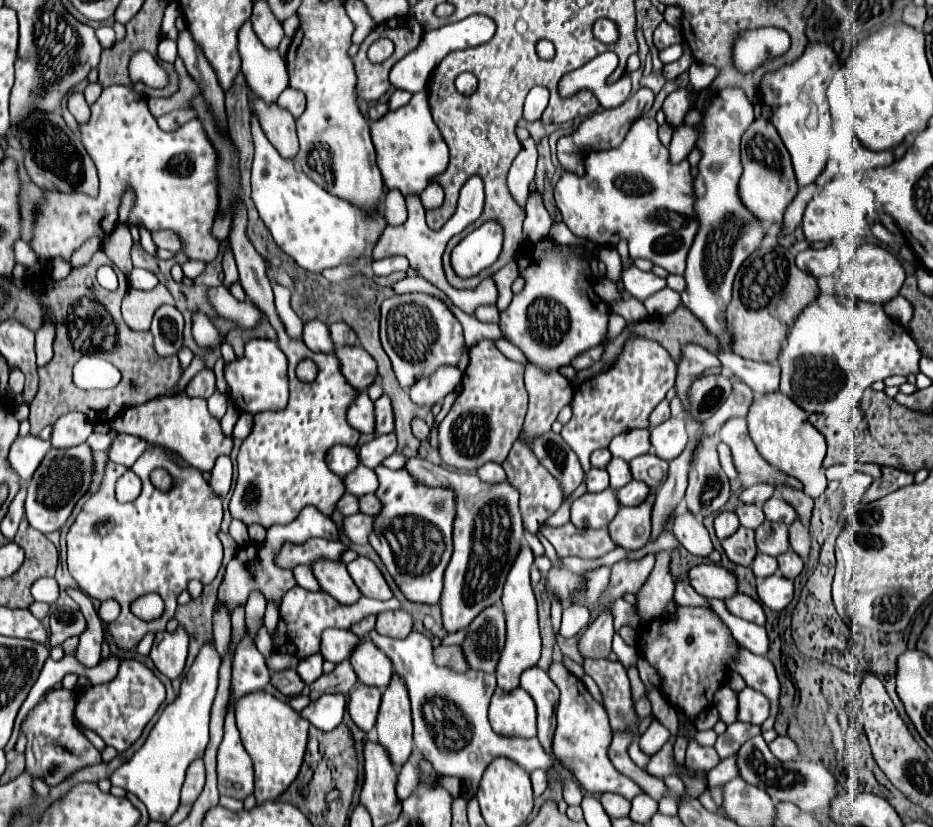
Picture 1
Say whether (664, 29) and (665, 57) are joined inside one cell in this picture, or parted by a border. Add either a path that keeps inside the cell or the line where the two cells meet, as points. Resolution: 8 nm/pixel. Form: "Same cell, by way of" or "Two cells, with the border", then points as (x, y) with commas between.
Two cells, with the border (660, 51), (665, 50), (666, 48), (669, 48), (673, 45), (684, 44)

